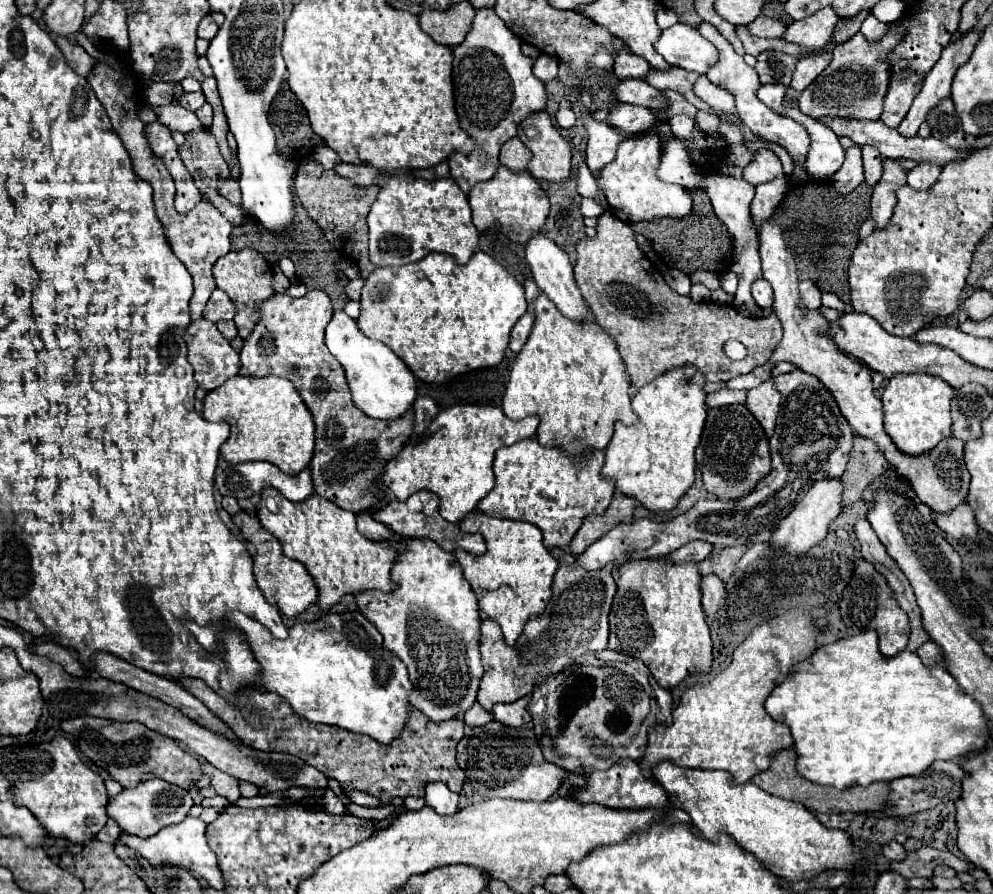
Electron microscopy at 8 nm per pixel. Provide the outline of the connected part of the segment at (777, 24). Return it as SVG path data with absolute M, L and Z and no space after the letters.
M760 15L754 23L748 25L748 31L756 37L782 37L784 31L788 29L788 23L778 19L778 17L766 17L766 15Z

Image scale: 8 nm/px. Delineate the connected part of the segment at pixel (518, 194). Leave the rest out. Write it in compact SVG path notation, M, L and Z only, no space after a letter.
M500 167L496 177L490 181L478 183L470 195L468 195L470 207L472 207L472 221L480 233L486 233L488 229L500 231L514 243L528 243L530 235L536 231L542 231L550 203L546 191L540 187L536 177L532 177L528 171L524 173L512 173L506 167Z

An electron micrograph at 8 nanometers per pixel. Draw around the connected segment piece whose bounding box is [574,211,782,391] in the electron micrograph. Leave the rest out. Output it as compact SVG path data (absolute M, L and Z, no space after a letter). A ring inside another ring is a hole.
M604 211L602 217L598 217L596 237L584 237L582 241L578 241L576 255L578 257L574 265L574 279L596 321L616 341L616 347L632 379L634 391L654 381L658 375L664 375L666 371L684 365L696 367L706 377L706 381L730 381L732 377L750 373L754 367L768 363L772 351L778 347L782 339L782 323L774 313L768 317L744 317L730 305L722 307L712 301L694 303L690 297L682 297L676 291L672 291L664 283L660 271L652 265L652 261L638 249L632 227L614 217L610 211ZM730 339L736 339L746 345L748 357L744 361L732 361L726 357L724 343Z

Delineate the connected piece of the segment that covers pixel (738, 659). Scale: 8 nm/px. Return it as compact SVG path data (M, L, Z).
M804 609L786 611L782 617L758 625L752 635L738 645L728 669L710 677L706 685L686 689L680 705L672 711L672 723L656 725L656 733L648 733L646 753L638 761L644 777L654 781L652 767L660 761L674 761L690 769L730 771L732 783L736 785L766 771L770 767L770 755L780 749L790 749L794 741L790 729L766 713L764 701L772 689L786 679L792 665L816 651L816 637L820 633Z

